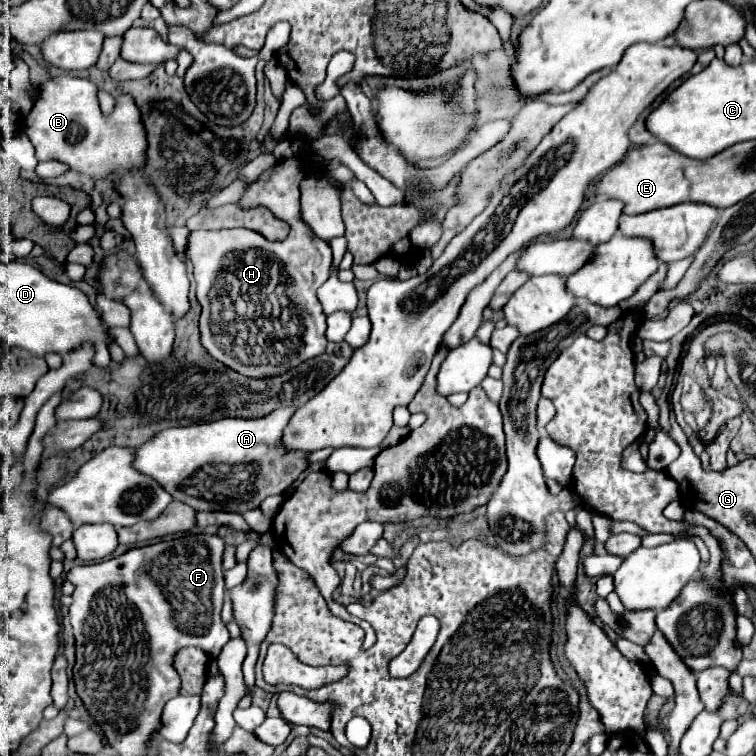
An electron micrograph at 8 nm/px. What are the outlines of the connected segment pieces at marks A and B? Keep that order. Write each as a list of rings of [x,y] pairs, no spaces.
[[[282,407],[258,419],[226,417],[212,423],[164,429],[164,433],[158,433],[152,441],[134,449],[134,465],[142,473],[160,481],[160,485],[164,485],[164,489],[168,489],[174,499],[194,507],[196,511],[244,513],[258,509],[268,495],[282,495],[288,487],[294,485],[300,473],[308,469],[310,453],[288,451],[282,443],[284,427],[296,409],[298,407]]]
[[[48,77],[40,85],[34,111],[24,121],[24,133],[32,141],[38,161],[54,159],[68,163],[72,171],[80,171],[92,179],[128,171],[128,165],[140,169],[146,163],[148,143],[144,139],[144,125],[140,125],[140,113],[136,113],[136,105],[132,105],[128,97],[120,97],[114,113],[110,117],[102,115],[98,105],[98,87],[84,77]]]

